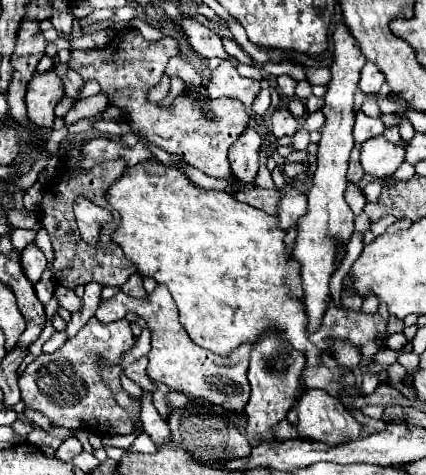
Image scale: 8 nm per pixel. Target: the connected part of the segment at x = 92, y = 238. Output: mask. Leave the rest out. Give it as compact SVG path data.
M77 197L77 201L75 201L75 217L77 217L77 227L81 231L81 237L89 245L97 245L101 227L105 223L113 221L113 215L111 215L109 209L97 207L93 201L89 201L85 197Z

